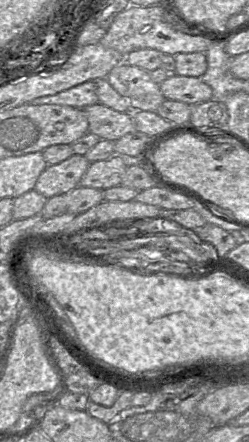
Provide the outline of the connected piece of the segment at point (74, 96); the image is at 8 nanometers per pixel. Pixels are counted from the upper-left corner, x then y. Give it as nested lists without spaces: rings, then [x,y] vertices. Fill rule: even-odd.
[[[86,81],[57,94],[36,98],[27,104],[65,105],[75,108],[85,108],[97,103],[99,103],[99,100],[96,94],[96,82]]]

